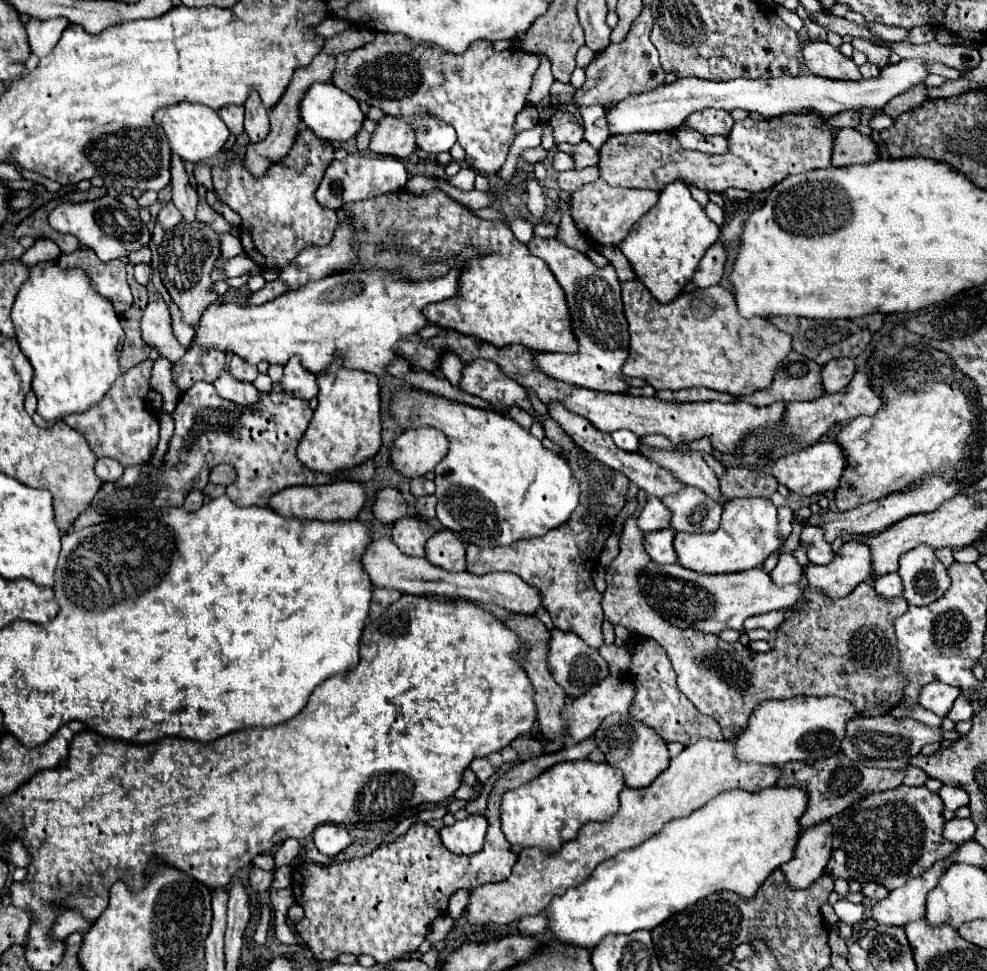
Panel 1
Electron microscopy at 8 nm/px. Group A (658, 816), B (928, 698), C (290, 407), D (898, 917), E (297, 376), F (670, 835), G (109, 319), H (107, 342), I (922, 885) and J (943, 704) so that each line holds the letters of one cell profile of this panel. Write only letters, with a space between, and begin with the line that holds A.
A
B J
C
D I
E
F
G H

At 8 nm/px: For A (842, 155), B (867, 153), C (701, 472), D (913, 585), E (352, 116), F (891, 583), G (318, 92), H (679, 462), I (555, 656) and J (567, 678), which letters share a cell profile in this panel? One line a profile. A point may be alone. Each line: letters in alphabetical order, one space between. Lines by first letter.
A B
C H
D
E G
F
I J

